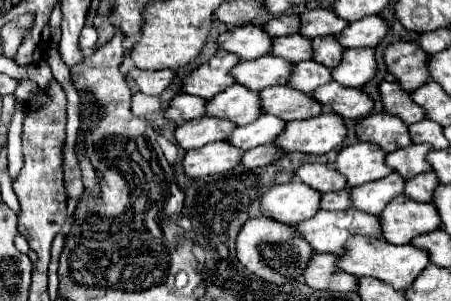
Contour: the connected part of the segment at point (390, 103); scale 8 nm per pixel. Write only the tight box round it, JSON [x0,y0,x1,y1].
[378,81,426,125]

